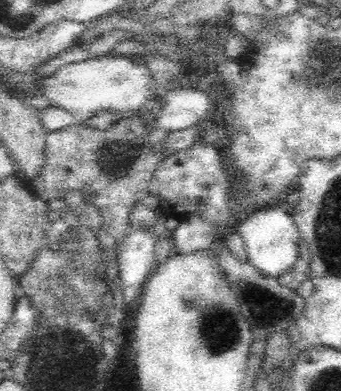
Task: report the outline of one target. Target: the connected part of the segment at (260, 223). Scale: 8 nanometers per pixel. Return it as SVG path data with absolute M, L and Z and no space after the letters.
M269 208L269 210L257 210L249 218L241 218L243 222L237 224L237 233L243 239L245 256L249 264L255 266L261 274L270 277L279 277L291 270L299 256L299 244L301 243L298 227L290 212L281 208Z

